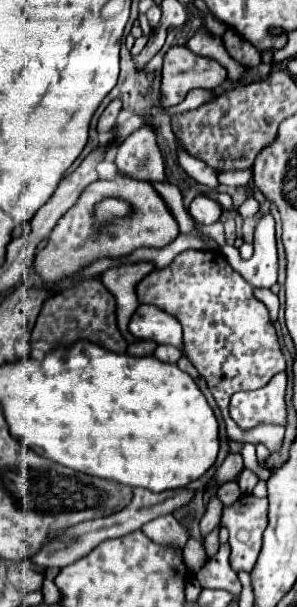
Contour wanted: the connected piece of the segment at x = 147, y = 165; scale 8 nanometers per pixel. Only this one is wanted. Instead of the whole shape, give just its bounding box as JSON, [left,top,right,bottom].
[115,127,165,181]

